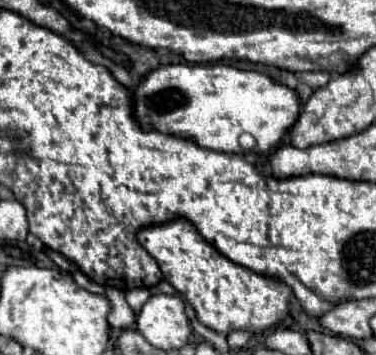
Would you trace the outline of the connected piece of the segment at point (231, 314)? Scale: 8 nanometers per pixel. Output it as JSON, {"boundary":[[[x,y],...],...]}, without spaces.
{"boundary":[[[187,218],[149,224],[137,232],[137,240],[157,260],[163,280],[185,296],[197,320],[207,328],[219,334],[233,330],[263,332],[287,316],[287,300],[293,294],[287,284],[231,262],[211,246]]]}

